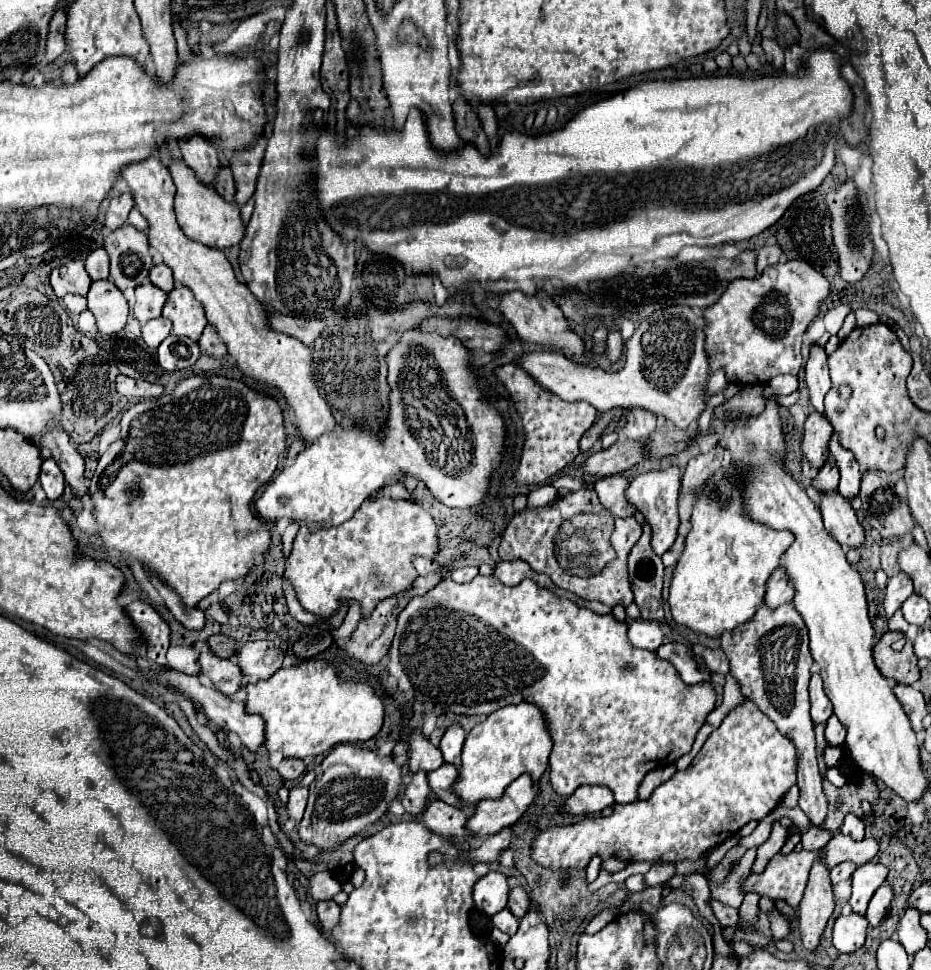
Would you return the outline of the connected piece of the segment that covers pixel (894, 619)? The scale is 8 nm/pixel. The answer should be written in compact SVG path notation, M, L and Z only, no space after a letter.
M896 610L894 616L888 618L888 628L890 628L890 630L902 630L902 632L908 630L908 622L904 619L902 610Z

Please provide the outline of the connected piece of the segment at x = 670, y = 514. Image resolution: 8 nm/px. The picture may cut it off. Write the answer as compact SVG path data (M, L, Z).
M676 466L662 472L646 472L630 482L624 496L630 506L634 506L640 514L644 514L646 522L652 528L652 546L658 556L662 556L676 540L678 530L678 492L680 492L680 470Z

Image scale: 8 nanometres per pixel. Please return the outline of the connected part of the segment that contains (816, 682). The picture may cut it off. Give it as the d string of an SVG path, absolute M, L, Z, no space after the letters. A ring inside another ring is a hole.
M812 674L812 678L810 678L810 704L812 704L810 716L812 716L814 724L826 722L830 718L832 706L830 706L830 698L824 694L820 674Z

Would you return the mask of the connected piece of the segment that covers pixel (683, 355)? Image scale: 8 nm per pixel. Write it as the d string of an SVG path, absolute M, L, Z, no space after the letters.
M668 306L636 326L634 334L628 338L636 340L636 344L628 344L626 364L620 372L610 374L600 368L578 366L556 352L528 352L516 358L516 364L542 388L554 392L562 400L586 400L598 412L612 408L640 408L654 416L664 416L676 428L684 430L696 426L710 398L724 392L730 384L722 368L710 368L704 328L706 318L702 312L690 306Z

